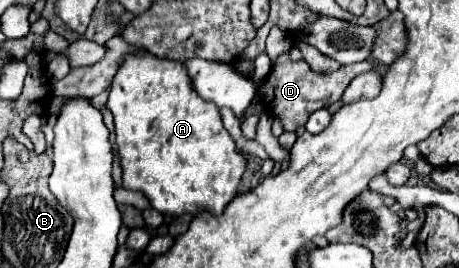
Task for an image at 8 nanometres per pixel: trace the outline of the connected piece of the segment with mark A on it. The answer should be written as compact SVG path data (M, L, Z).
M149 52L143 56L129 54L115 74L107 108L115 118L117 148L123 166L123 186L127 190L145 194L151 208L163 216L197 216L203 210L211 216L223 214L225 206L237 196L239 182L249 162L237 150L231 134L225 130L219 108L195 92L187 70L183 70L179 62L161 60Z

